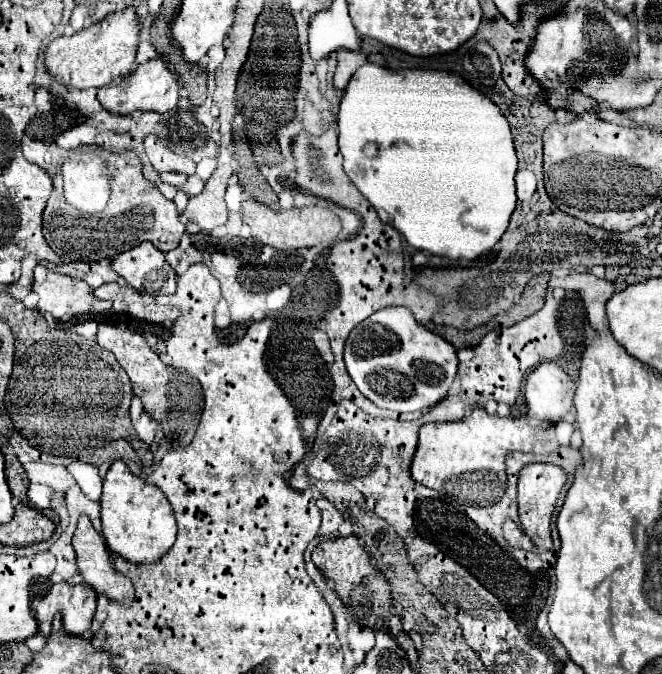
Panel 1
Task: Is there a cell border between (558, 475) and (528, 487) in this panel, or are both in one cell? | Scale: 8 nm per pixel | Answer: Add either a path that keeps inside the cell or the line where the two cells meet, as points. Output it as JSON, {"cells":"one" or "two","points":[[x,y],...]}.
{"cells":"one","points":[[543,487]]}

